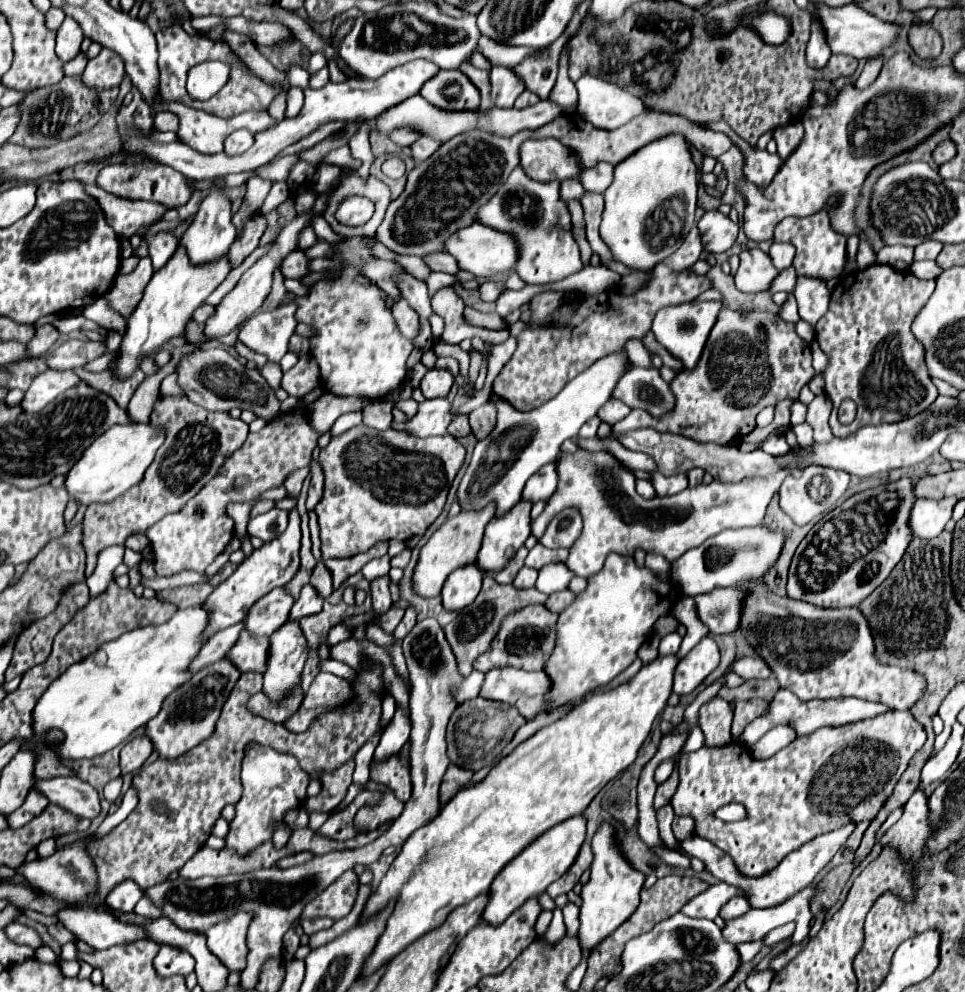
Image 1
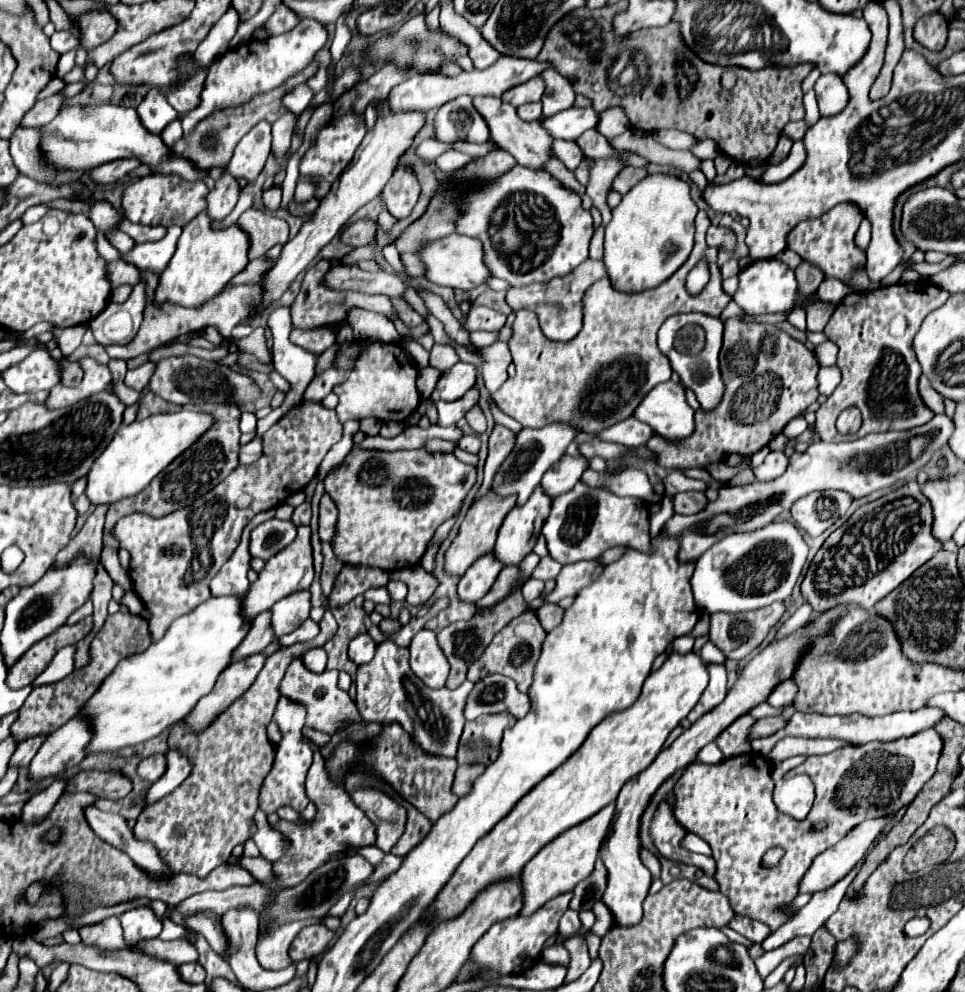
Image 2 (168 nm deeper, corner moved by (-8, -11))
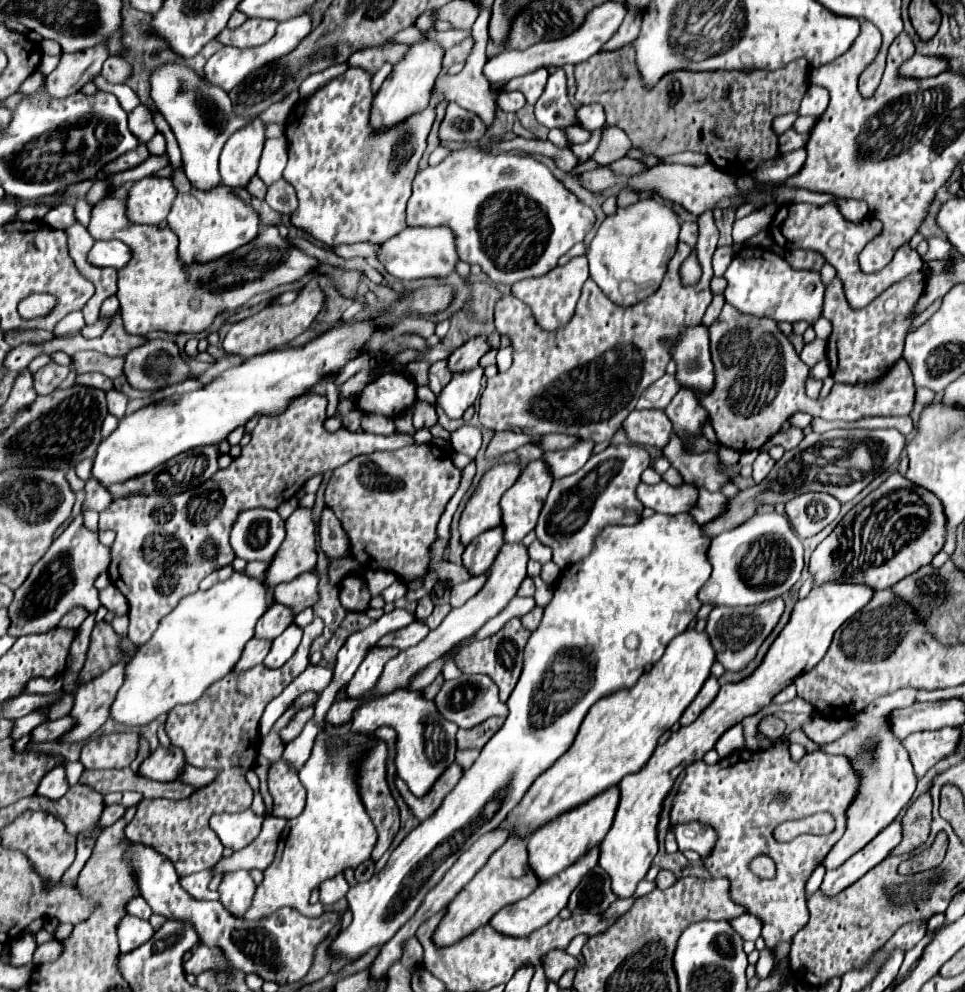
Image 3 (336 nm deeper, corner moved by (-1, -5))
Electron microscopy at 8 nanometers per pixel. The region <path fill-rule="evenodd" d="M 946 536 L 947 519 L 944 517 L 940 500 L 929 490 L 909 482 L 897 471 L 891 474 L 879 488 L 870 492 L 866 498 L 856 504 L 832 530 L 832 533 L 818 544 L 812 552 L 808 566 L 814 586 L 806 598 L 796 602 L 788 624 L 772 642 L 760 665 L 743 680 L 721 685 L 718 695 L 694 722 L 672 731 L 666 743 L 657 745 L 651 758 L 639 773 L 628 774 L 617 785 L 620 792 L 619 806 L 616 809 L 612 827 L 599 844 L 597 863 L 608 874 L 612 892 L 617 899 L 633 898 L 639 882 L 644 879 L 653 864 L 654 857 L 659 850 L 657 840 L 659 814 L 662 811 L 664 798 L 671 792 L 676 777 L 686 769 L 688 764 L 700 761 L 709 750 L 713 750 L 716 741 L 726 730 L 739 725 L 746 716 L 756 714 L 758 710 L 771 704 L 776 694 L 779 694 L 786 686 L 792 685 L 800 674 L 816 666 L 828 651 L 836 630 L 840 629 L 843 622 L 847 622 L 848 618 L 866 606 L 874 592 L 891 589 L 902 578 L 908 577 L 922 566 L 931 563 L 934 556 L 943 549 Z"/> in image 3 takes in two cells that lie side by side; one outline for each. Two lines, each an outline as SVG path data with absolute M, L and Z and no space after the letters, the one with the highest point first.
M897 471L856 504L832 533L818 544L812 552L808 572L817 586L836 583L865 585L874 592L891 589L902 578L931 563L934 556L943 549L946 536L947 519L940 500L929 490L909 482Z
M836 583L814 585L806 598L796 602L788 624L772 642L764 660L750 676L721 685L718 695L694 722L672 731L666 743L657 745L639 773L628 774L620 780L617 785L620 792L619 806L612 827L599 844L597 863L608 874L612 892L617 899L633 898L639 882L644 879L653 864L659 850L657 840L659 814L664 798L671 792L676 777L688 764L700 761L709 750L713 750L716 741L726 730L739 725L746 716L756 714L758 710L771 704L776 694L786 686L792 685L800 674L816 666L828 651L836 630L866 606L872 595L874 591L865 585Z

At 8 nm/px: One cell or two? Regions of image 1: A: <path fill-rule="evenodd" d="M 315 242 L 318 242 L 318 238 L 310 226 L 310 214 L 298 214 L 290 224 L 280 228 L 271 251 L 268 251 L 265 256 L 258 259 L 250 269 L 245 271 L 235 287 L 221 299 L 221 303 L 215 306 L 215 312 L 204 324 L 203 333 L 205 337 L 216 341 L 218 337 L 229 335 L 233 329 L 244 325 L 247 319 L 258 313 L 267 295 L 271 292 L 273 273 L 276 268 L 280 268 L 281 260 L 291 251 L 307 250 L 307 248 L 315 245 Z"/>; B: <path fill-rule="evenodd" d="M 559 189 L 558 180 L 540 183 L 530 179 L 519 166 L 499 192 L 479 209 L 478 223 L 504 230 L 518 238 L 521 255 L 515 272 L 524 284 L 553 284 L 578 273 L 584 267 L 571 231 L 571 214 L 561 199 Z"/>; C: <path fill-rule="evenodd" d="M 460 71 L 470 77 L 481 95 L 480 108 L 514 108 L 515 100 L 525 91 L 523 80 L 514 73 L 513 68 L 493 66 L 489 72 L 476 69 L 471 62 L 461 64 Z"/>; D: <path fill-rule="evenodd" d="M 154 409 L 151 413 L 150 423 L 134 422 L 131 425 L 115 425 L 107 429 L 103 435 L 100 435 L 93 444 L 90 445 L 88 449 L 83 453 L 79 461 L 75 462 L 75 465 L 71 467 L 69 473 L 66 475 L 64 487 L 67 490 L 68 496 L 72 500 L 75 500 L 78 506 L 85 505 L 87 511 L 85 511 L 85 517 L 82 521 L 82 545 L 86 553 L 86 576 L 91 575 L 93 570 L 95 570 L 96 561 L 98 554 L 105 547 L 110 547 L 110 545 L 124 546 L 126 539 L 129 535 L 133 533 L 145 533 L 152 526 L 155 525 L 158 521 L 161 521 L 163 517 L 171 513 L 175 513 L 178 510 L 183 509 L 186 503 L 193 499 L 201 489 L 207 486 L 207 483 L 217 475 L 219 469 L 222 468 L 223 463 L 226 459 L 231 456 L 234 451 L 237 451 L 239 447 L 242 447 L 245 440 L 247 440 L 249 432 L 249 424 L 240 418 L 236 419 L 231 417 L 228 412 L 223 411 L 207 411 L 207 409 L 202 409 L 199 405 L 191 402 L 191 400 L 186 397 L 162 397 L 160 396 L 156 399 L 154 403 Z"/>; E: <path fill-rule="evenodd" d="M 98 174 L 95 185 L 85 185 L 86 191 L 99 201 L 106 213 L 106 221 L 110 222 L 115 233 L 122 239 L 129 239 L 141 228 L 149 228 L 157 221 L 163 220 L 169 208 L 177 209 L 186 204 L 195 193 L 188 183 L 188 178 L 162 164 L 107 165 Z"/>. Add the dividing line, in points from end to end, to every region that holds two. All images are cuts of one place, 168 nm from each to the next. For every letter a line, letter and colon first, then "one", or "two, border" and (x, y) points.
A: two, border (309, 226), (305, 226), (298, 233), (297, 246), (299, 248)
B: one
C: two, border (489, 72), (489, 101), (493, 106)
D: two, border (149, 423), (163, 432), (163, 441), (142, 477), (112, 500), (94, 502), (86, 506)
E: two, border (96, 183), (100, 188), (120, 196), (155, 200), (169, 207)

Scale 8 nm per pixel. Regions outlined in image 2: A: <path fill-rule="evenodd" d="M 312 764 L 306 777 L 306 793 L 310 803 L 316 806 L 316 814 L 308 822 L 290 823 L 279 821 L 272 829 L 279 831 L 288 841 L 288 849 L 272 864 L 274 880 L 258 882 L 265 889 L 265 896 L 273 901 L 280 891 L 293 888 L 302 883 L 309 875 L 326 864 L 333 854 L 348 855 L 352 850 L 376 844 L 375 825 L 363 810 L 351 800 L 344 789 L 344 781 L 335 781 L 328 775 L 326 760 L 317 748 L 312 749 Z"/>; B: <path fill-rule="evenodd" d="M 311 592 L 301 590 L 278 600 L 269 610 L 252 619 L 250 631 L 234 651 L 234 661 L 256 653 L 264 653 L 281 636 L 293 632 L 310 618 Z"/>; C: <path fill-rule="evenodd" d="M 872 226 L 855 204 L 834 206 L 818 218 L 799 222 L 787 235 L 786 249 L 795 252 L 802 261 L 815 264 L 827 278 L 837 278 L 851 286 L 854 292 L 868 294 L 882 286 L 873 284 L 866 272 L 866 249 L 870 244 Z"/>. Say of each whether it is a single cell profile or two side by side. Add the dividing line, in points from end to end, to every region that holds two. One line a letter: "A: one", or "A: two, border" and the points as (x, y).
A: one
B: two, border (270, 609), (272, 630), (277, 639)
C: two, border (863, 216), (853, 238), (857, 246), (865, 249)

